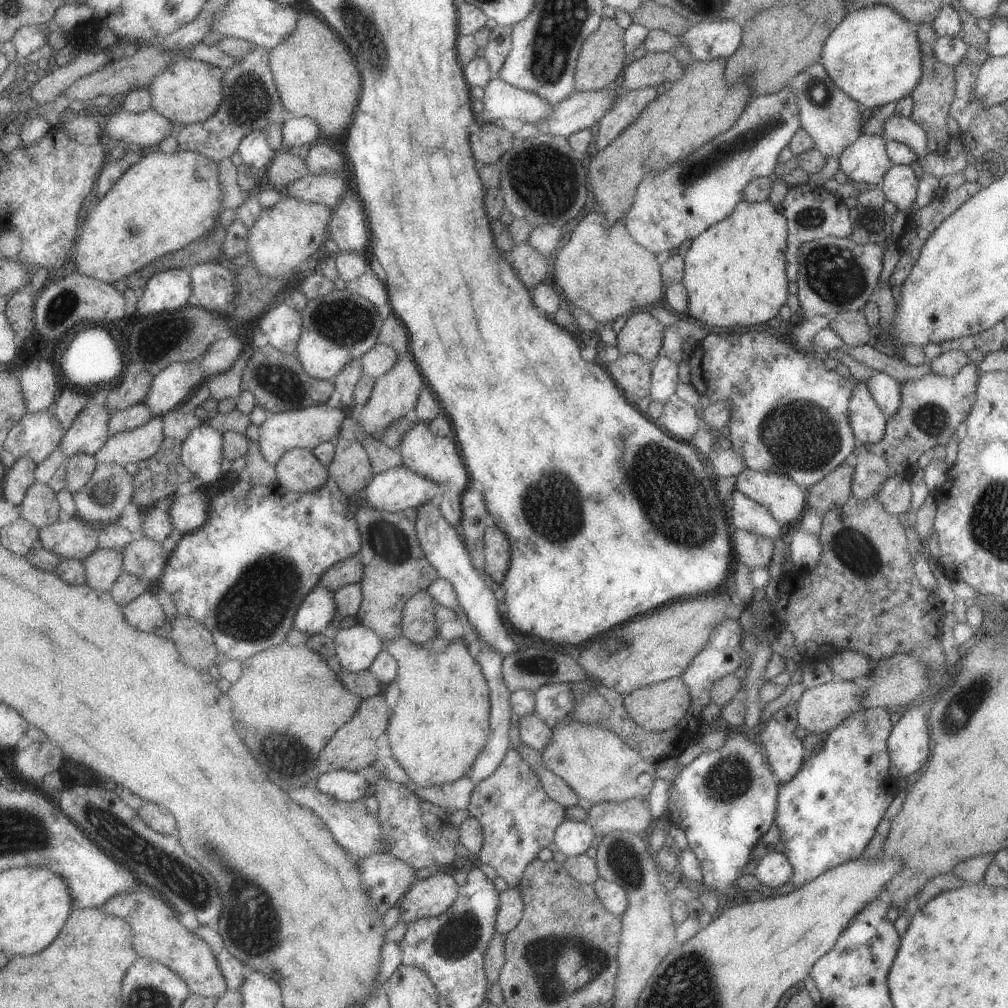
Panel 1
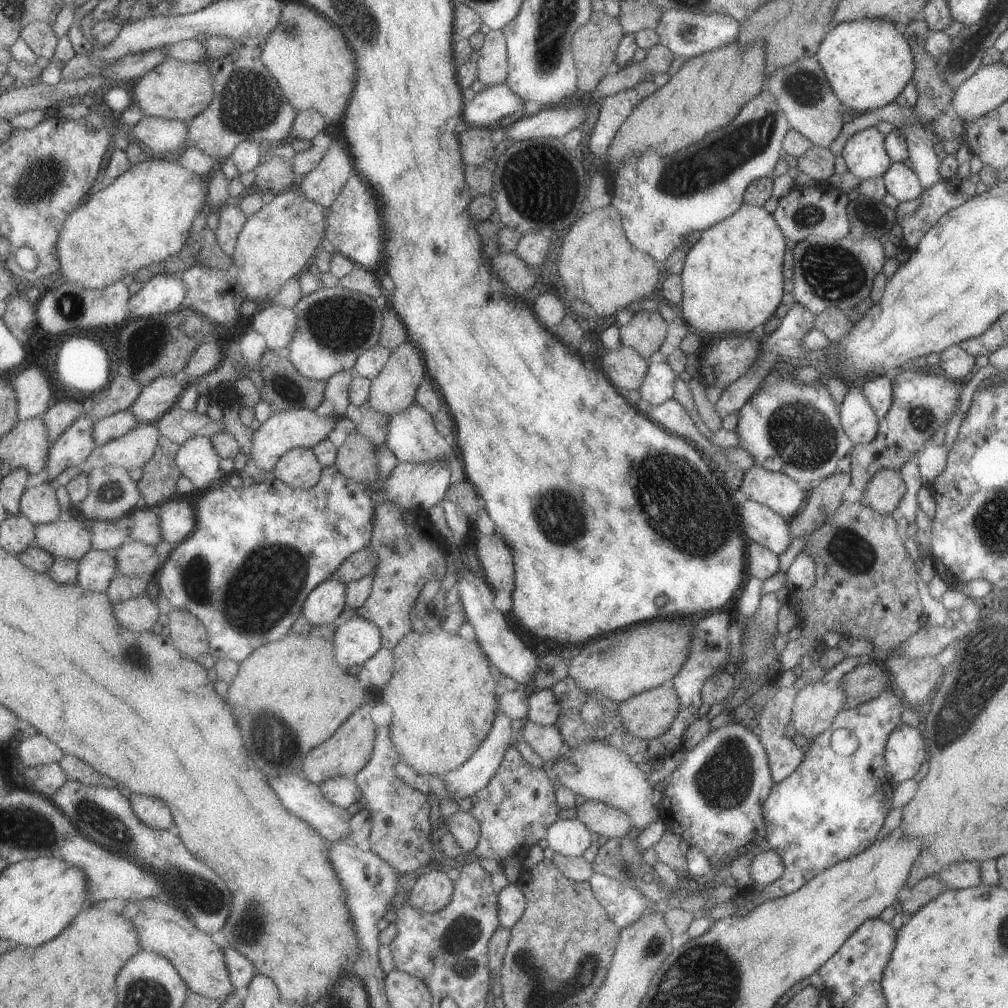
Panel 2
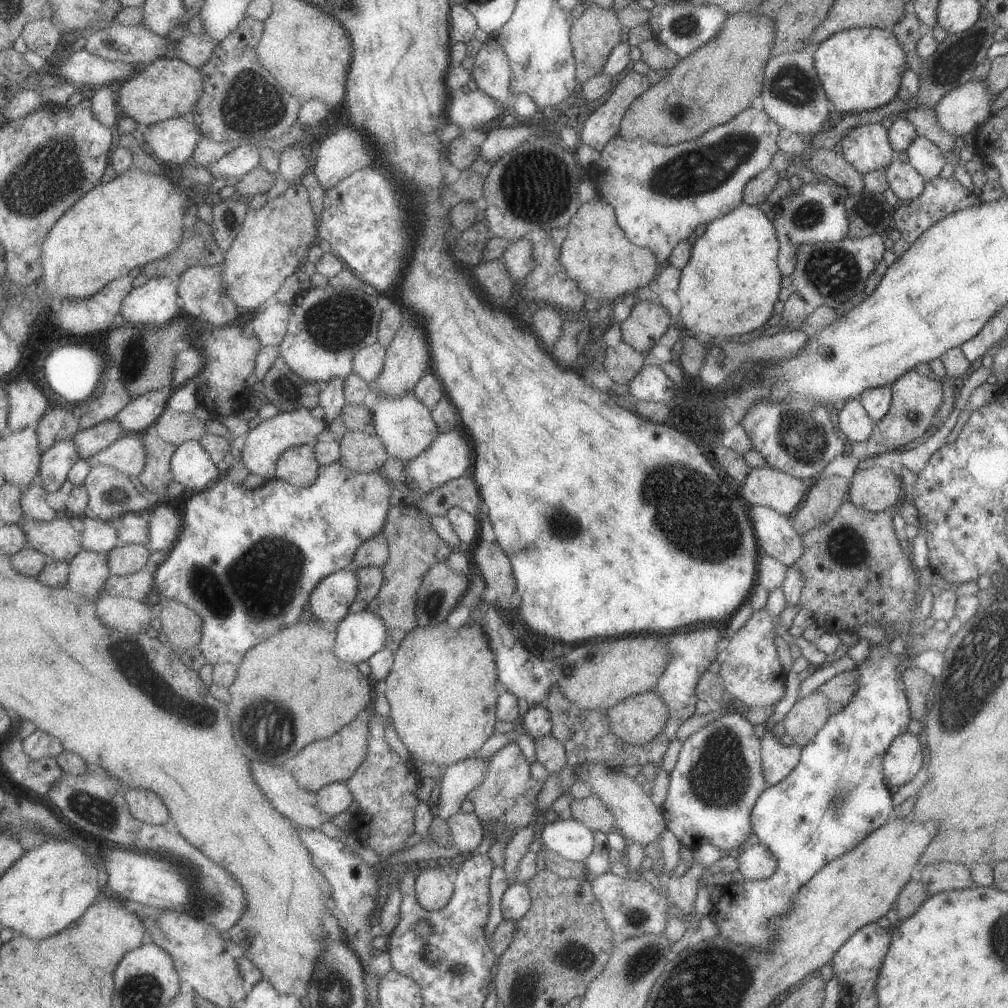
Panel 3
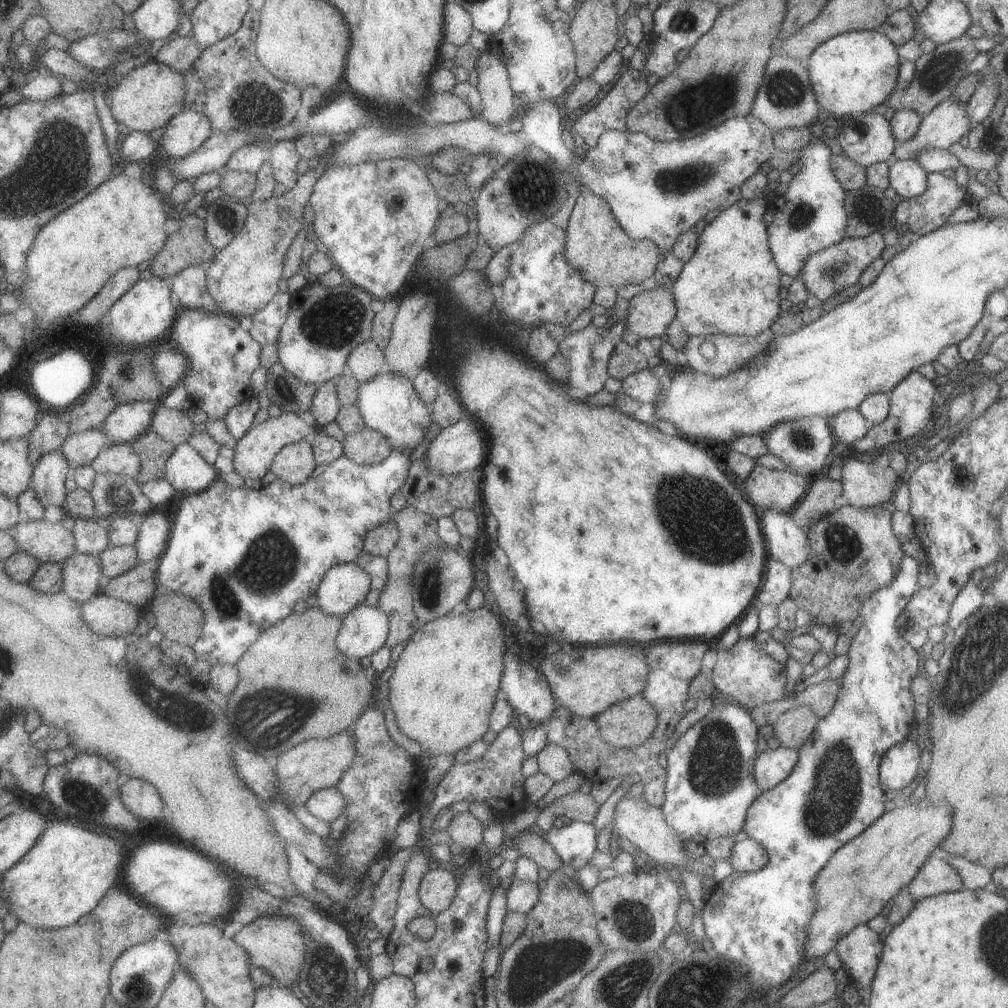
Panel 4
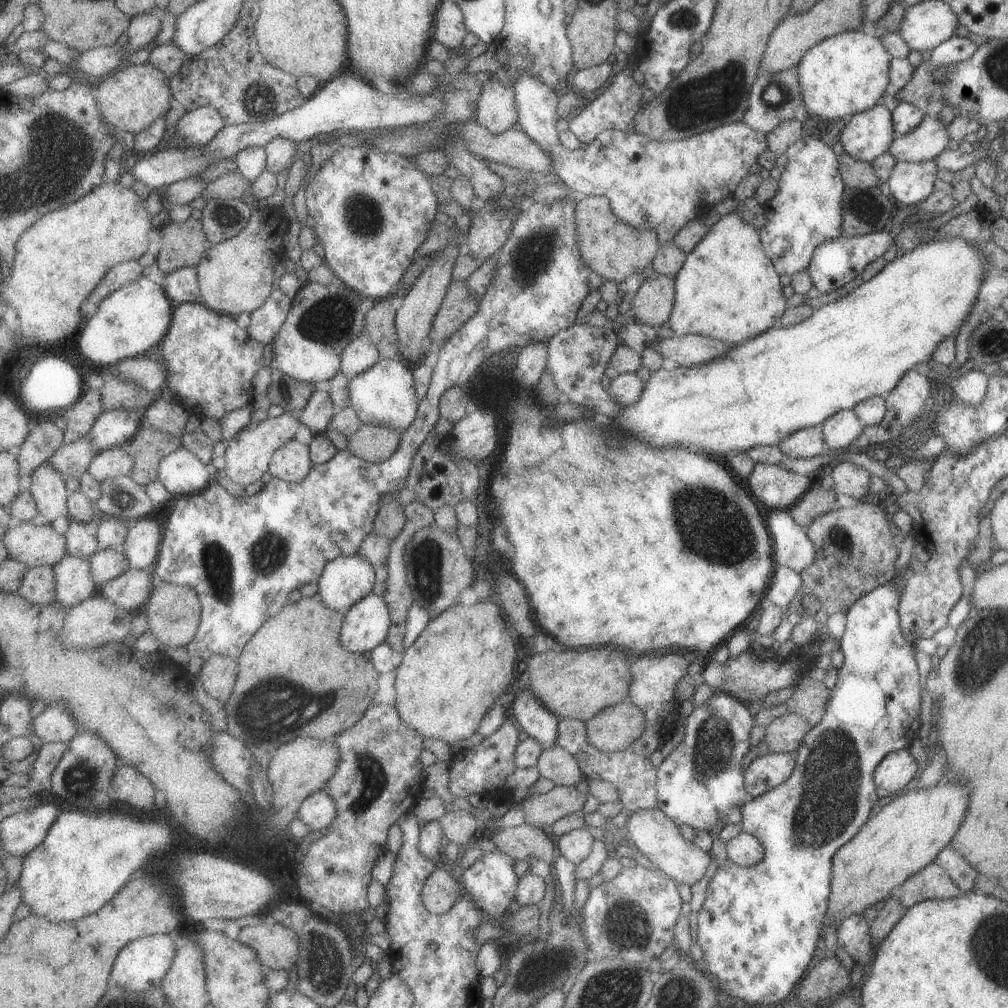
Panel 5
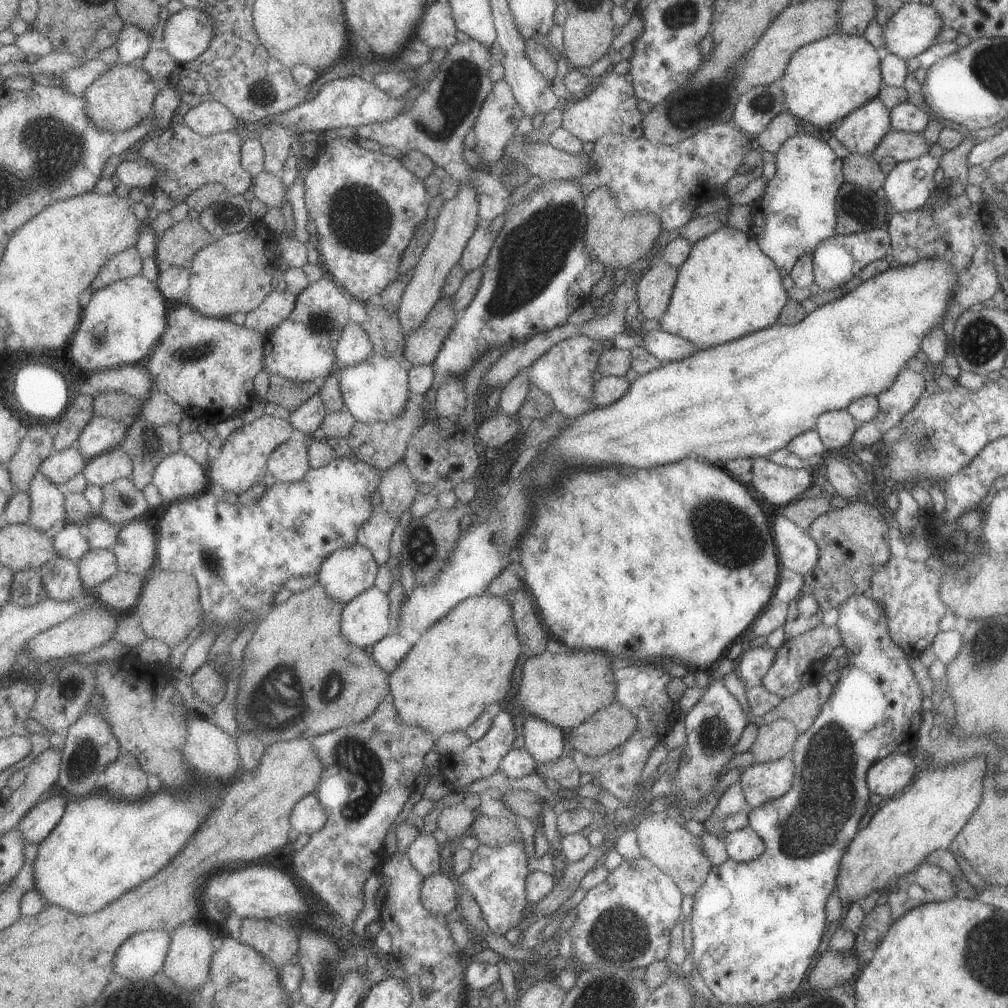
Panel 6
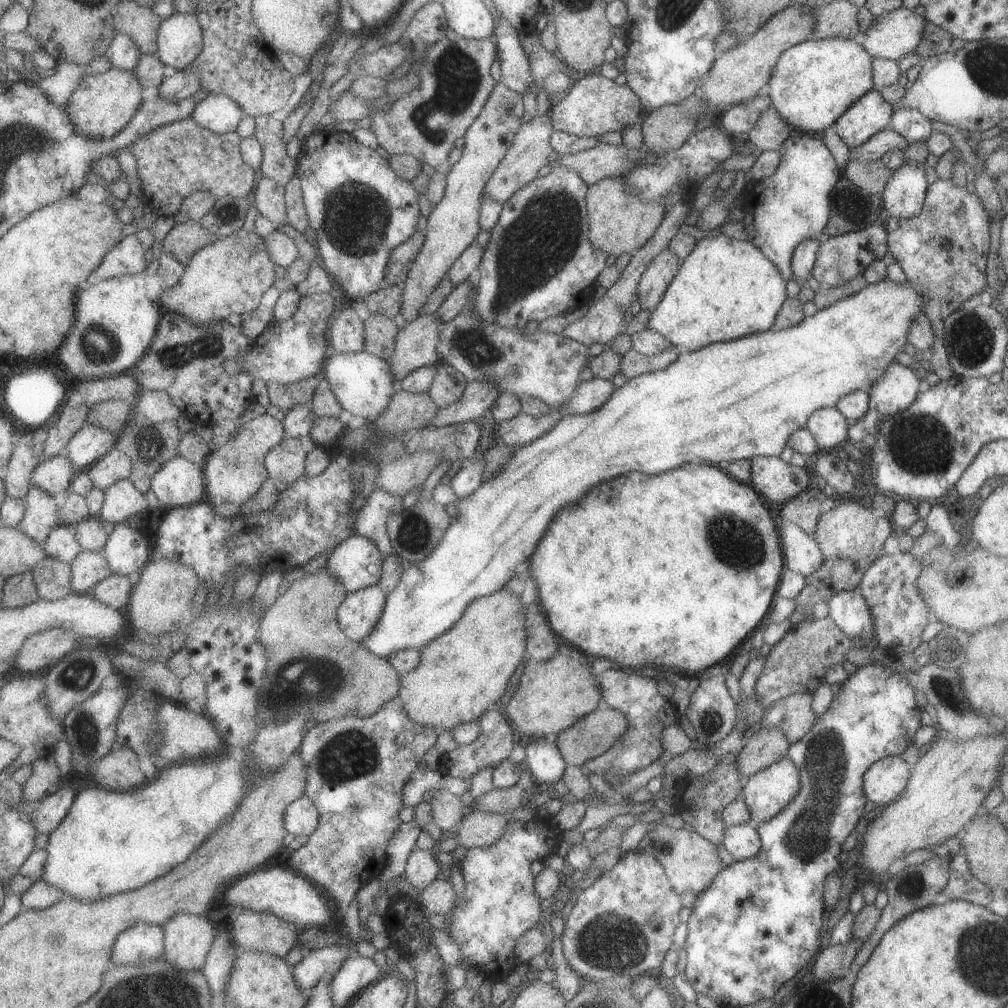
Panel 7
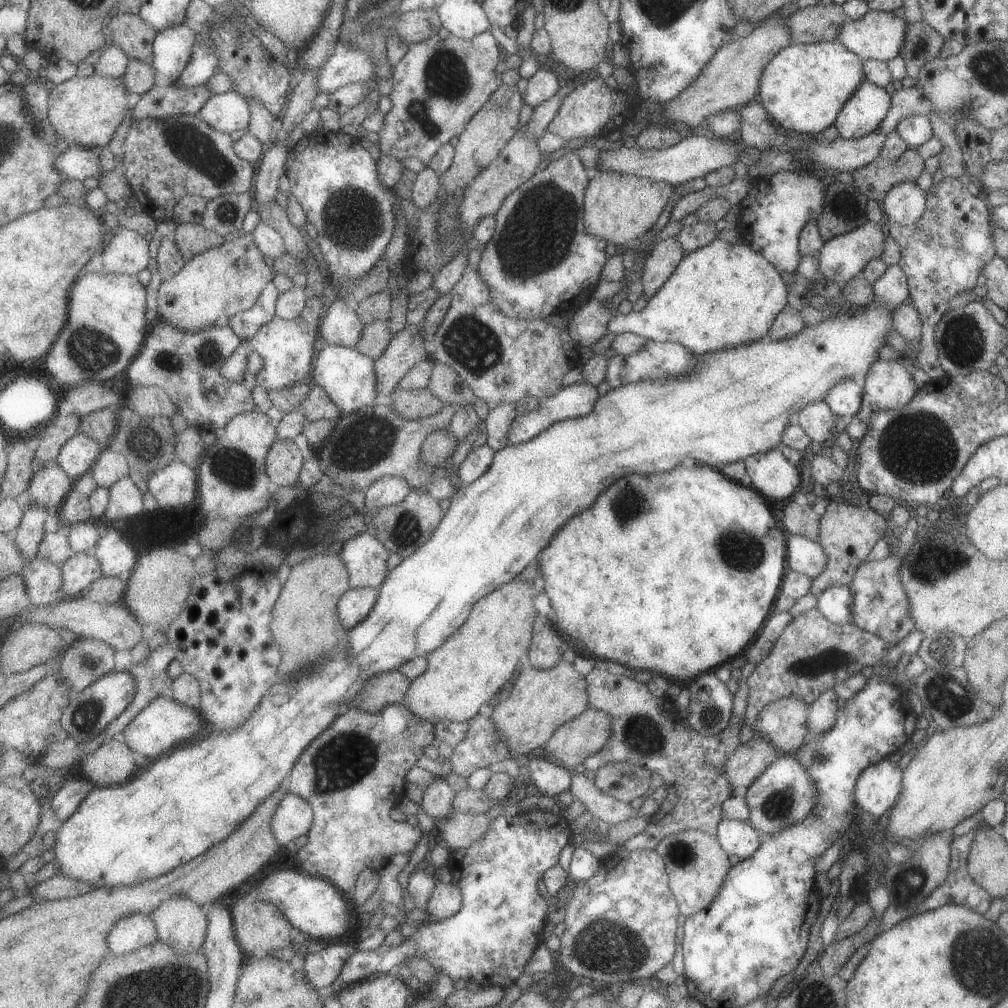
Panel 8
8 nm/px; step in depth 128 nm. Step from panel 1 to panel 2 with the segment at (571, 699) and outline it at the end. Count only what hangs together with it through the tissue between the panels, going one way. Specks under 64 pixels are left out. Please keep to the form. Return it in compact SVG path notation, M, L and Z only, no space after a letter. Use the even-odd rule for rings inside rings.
M553 688L535 691L530 696L530 711L528 720L551 726L560 719L562 704Z

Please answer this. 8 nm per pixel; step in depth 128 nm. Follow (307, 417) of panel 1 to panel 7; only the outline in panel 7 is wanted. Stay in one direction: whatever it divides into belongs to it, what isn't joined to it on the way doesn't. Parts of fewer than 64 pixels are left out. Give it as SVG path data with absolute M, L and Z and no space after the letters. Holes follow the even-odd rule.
M268 412L257 415L254 419L239 426L239 430L207 457L205 474L207 478L207 498L215 503L225 500L229 503L243 504L251 500L270 478L266 458L271 450L287 438L286 426L282 420Z

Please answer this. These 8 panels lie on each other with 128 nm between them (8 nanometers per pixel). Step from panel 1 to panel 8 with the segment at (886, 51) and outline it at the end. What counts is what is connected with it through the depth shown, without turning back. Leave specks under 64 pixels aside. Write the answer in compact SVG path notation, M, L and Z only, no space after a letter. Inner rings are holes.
M821 41L818 43L789 44L773 55L769 64L763 69L758 86L759 100L770 119L783 129L817 134L830 124L834 124L837 113L847 99L862 83L864 58L857 56L839 41Z

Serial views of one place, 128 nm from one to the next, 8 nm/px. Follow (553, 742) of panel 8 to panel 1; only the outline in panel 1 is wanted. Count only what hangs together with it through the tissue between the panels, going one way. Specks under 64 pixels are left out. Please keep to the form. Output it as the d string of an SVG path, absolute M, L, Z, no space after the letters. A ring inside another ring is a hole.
M679 676L638 688L623 696L622 703L633 723L657 732L669 730L683 718L690 694Z

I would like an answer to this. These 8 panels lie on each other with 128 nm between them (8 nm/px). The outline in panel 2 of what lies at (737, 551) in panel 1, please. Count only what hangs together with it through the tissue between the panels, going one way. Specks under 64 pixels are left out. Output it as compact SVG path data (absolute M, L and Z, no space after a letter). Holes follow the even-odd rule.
M746 540L744 544L745 572L747 576L765 580L778 570L777 555L767 547Z

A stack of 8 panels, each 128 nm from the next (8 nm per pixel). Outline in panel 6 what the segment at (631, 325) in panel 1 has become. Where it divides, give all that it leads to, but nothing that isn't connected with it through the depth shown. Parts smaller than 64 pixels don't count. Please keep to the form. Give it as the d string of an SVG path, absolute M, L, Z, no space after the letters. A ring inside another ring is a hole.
M659 260L636 282L640 319L659 320L667 310L678 269Z

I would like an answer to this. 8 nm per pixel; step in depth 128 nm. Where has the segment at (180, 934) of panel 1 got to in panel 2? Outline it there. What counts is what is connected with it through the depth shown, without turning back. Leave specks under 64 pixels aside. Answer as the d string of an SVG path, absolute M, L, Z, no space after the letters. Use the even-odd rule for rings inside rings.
M153 897L139 902L128 901L122 914L136 926L143 950L155 951L166 956L175 968L178 968L191 992L221 999L222 1002L237 992L232 983L224 950L221 950L214 938L197 928L192 918L187 916L187 912L175 907L165 898Z

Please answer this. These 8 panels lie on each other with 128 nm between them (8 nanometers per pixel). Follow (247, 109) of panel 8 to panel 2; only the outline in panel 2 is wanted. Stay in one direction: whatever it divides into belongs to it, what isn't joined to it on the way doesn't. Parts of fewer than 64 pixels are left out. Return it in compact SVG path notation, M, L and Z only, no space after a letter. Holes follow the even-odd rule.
M143 117L129 131L133 136L151 148L155 155L161 156L165 152L172 152L174 158L181 155L180 150L185 147L189 134L189 123L179 120L169 120L161 117Z

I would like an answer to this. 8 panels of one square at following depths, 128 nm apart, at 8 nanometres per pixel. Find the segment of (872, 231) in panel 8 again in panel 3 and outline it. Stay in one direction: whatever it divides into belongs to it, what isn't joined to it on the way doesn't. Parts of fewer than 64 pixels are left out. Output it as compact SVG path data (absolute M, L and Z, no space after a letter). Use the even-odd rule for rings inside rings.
M877 234L866 237L845 237L838 241L798 244L796 263L790 274L790 292L802 298L812 309L837 308L848 298L864 290L869 274L881 262L883 238Z

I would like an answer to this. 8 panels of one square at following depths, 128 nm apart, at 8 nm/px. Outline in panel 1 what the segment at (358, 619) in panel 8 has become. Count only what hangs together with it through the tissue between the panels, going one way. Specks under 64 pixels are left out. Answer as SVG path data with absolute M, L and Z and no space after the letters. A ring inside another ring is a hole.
M361 622L348 629L341 628L333 636L341 666L355 674L369 670L385 648L379 633Z

